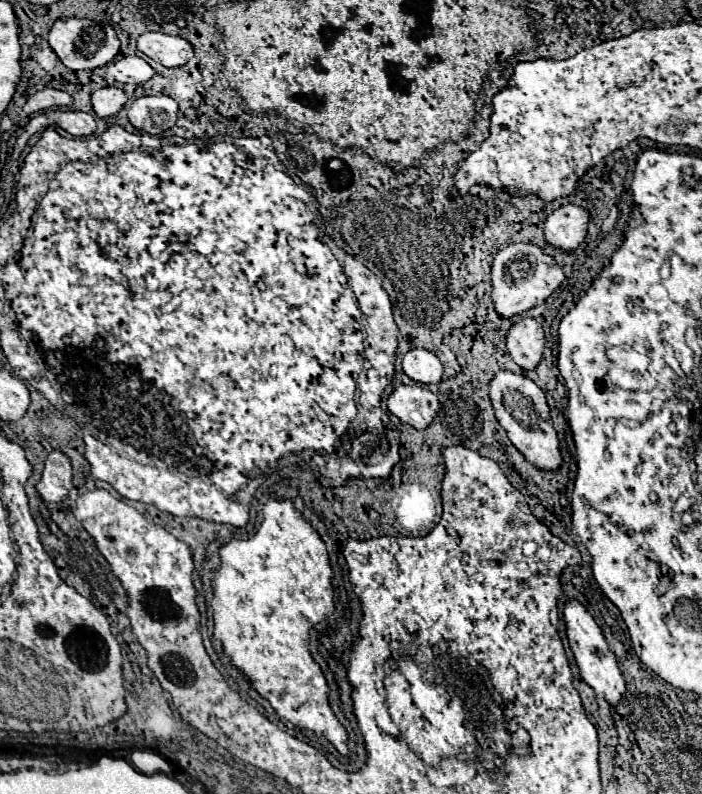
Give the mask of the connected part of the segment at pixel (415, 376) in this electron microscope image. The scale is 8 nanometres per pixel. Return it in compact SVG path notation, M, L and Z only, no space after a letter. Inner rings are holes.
M413 348L403 356L403 372L417 384L437 384L443 376L443 364L433 352Z

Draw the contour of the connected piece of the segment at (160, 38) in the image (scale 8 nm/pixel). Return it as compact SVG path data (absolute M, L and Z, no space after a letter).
M161 32L141 34L137 40L137 48L167 68L183 66L193 58L193 46L187 40Z

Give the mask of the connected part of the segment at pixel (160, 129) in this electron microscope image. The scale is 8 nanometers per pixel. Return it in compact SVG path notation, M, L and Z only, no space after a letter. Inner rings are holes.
M143 96L131 102L129 122L145 134L161 136L177 122L177 102L169 96Z

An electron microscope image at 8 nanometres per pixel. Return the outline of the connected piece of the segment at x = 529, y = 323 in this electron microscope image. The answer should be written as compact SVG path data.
M523 318L509 328L507 334L507 350L517 366L523 372L535 370L543 358L545 336L543 326L535 318Z

